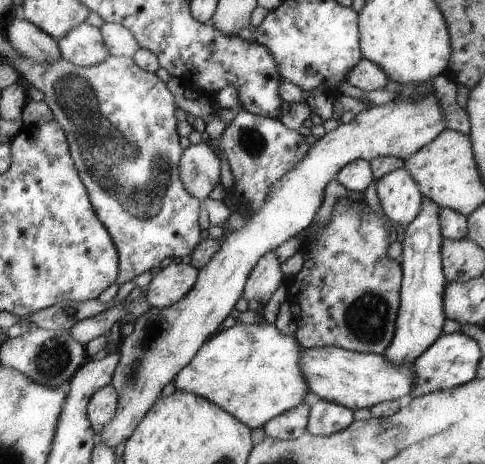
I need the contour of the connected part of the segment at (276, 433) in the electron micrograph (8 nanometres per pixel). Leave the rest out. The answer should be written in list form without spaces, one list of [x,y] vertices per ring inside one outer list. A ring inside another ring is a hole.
[[[307,402],[297,404],[292,410],[273,418],[268,424],[265,424],[266,437],[285,441],[300,438],[307,433],[310,413],[311,406]]]

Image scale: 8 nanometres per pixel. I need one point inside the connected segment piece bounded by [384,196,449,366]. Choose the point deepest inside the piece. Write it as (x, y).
(422, 316)

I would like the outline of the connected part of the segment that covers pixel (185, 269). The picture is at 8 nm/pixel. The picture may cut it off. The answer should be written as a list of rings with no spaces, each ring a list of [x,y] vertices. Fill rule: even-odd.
[[[166,263],[148,284],[147,301],[151,307],[169,308],[183,300],[198,282],[199,271],[189,263]]]

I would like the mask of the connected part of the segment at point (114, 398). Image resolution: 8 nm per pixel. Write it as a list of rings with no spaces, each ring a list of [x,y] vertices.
[[[113,385],[105,386],[101,391],[95,392],[89,402],[88,416],[96,433],[101,432],[101,428],[105,428],[105,424],[109,424],[115,418],[115,412],[119,407],[119,396]]]

